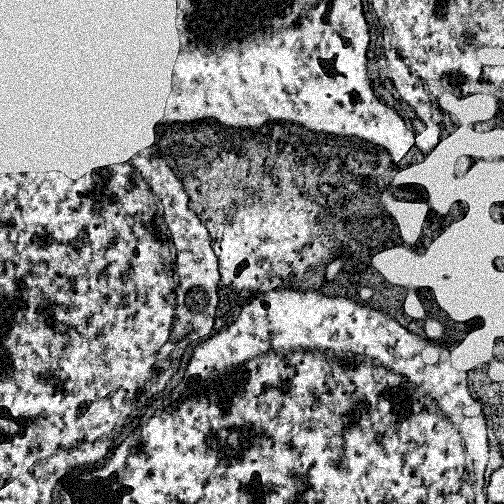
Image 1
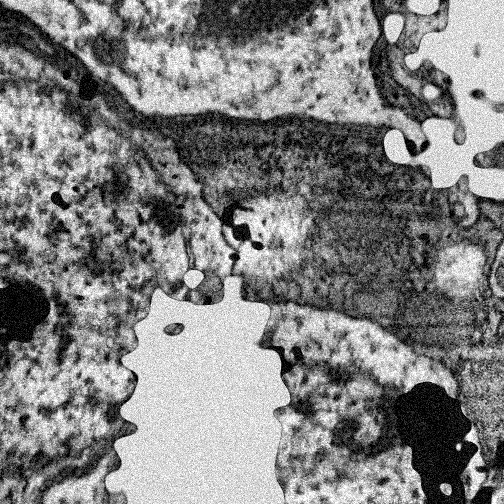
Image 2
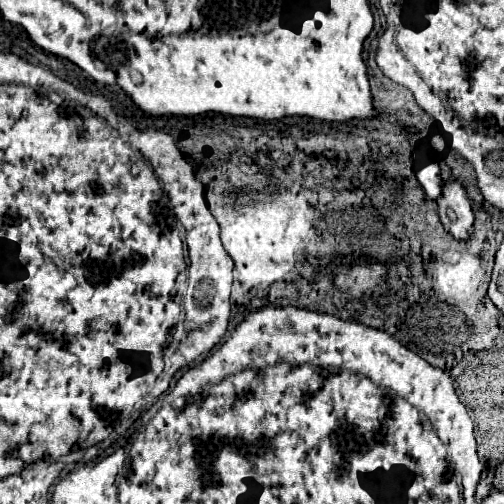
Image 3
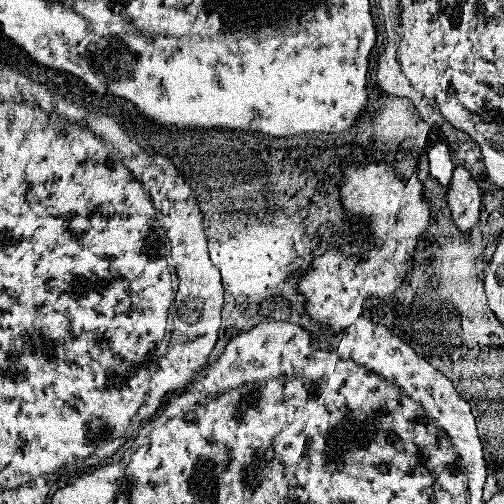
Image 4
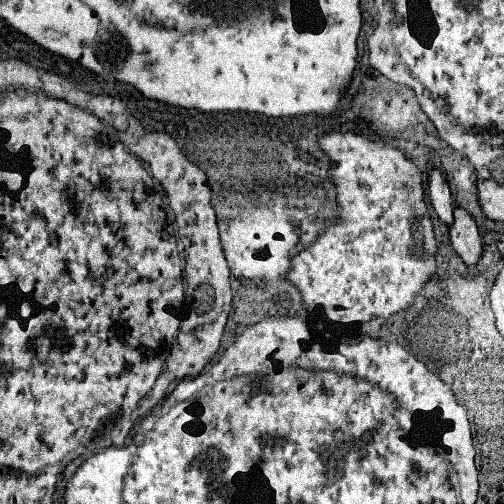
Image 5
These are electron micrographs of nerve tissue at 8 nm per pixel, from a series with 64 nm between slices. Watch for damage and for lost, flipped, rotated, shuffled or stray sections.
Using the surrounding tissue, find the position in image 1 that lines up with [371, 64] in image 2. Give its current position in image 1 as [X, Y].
[358, 69]

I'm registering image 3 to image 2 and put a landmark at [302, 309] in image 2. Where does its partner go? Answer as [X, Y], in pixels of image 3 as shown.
[298, 310]

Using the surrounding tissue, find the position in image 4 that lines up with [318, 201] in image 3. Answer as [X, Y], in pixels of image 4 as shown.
[313, 218]

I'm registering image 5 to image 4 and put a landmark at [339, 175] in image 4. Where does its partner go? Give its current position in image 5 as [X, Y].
[340, 160]

